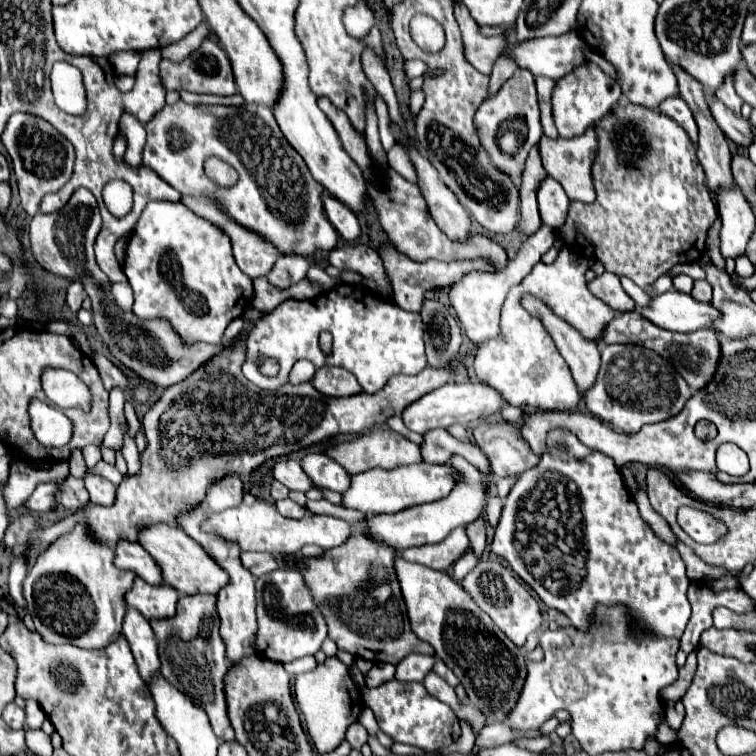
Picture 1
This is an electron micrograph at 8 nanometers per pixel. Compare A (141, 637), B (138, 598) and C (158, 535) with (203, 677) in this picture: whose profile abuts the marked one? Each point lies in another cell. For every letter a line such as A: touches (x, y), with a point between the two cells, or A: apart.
A: touches (156, 643)
B: touches (170, 616)
C: touches (199, 593)

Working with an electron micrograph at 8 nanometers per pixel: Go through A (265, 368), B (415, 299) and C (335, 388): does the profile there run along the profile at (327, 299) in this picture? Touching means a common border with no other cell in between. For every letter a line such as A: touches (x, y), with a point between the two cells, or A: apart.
A: touches (268, 375)
B: touches (403, 307)
C: touches (344, 369)

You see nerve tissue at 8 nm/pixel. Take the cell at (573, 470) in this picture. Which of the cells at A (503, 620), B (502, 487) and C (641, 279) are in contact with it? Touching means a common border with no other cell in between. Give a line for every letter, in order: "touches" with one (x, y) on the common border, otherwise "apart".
A: touches (522, 579)
B: touches (510, 488)
C: apart

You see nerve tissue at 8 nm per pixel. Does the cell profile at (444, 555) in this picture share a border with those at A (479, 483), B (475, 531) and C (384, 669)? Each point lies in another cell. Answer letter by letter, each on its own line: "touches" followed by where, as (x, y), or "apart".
A: touches (434, 542)
B: touches (467, 536)
C: apart

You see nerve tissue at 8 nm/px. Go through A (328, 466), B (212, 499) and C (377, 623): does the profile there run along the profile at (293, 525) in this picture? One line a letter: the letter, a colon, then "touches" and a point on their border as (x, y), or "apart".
A: apart
B: touches (225, 509)
C: touches (341, 543)

